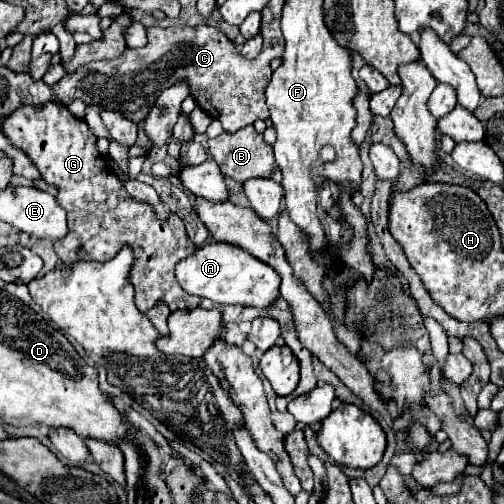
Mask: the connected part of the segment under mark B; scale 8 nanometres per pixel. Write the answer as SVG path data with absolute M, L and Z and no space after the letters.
M246 125L242 129L238 129L236 133L220 133L214 139L208 139L208 153L212 155L212 159L218 163L220 171L236 181L246 181L250 177L268 177L274 179L276 183L282 181L282 173L274 161L274 153L272 153L272 145L268 145L264 141L264 137L260 133L256 133L256 129L252 125Z

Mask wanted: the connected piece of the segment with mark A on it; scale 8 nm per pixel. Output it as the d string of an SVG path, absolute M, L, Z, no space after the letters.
M206 243L198 247L190 257L176 265L176 279L180 287L196 297L208 297L220 305L244 305L256 309L270 309L280 297L278 273L230 243Z

